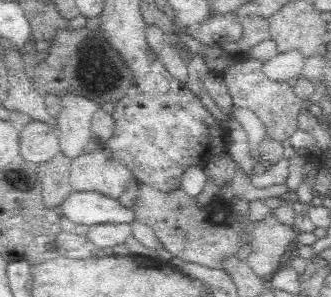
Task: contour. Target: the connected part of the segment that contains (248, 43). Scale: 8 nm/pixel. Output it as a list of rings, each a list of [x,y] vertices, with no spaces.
[[[254,16],[243,17],[241,22],[241,37],[235,41],[221,41],[219,46],[230,55],[246,52],[260,41],[271,38],[271,20]]]

